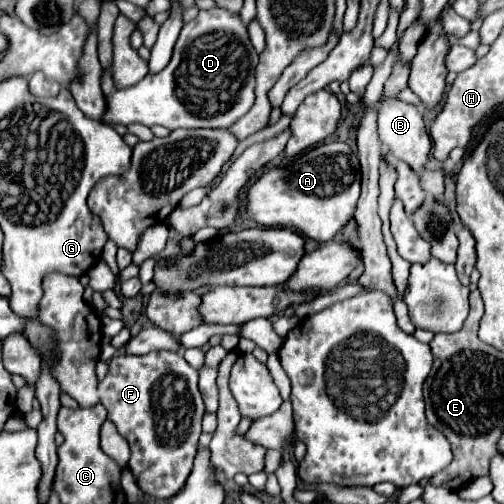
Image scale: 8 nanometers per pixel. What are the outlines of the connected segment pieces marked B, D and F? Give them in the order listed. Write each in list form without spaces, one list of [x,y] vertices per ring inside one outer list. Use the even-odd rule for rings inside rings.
[[[384,100],[384,104],[378,110],[378,134],[384,150],[388,150],[394,158],[404,160],[416,174],[422,174],[426,170],[432,142],[424,126],[422,112],[416,106],[406,104],[402,100]]]
[[[222,8],[200,10],[200,14],[188,22],[174,46],[174,56],[170,64],[156,74],[156,78],[144,78],[132,88],[116,90],[106,96],[106,112],[100,118],[108,126],[116,124],[144,124],[144,126],[166,126],[170,130],[176,128],[228,128],[236,120],[240,120],[254,104],[254,70],[258,64],[258,52],[254,50],[246,24],[238,14],[224,12]]]
[[[150,352],[144,356],[120,354],[110,360],[110,370],[98,386],[100,402],[108,410],[108,418],[130,444],[130,468],[136,484],[156,500],[166,500],[180,492],[192,472],[198,452],[198,438],[202,434],[200,422],[204,416],[204,402],[198,392],[198,370],[186,364],[176,352]]]

